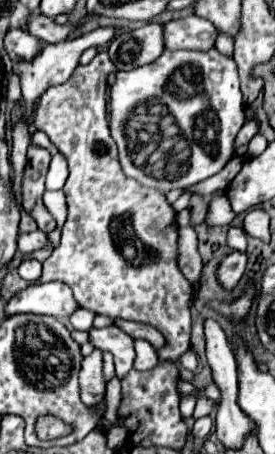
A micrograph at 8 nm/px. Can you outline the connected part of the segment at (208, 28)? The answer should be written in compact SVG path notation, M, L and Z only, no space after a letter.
M187 16L163 24L163 42L165 50L209 50L215 46L217 28L211 22L205 22L197 16Z

